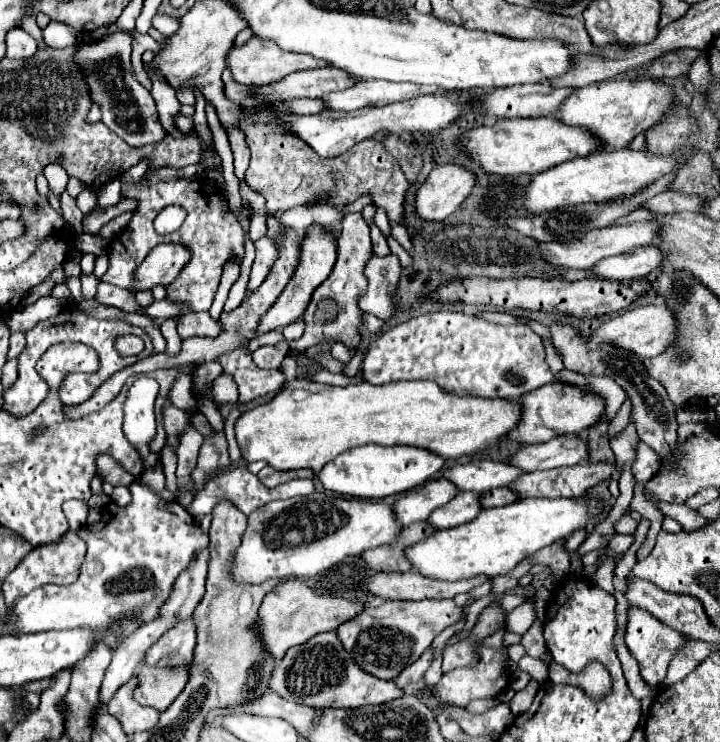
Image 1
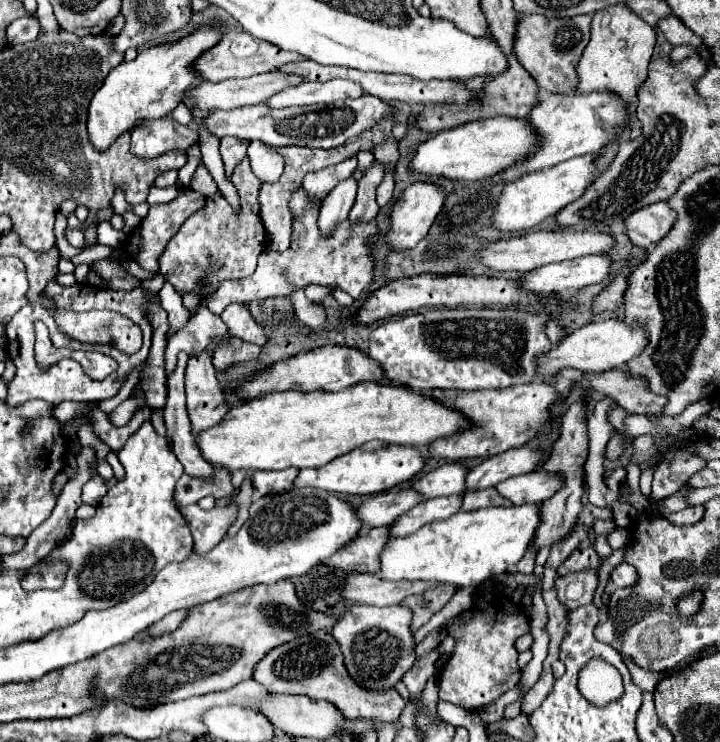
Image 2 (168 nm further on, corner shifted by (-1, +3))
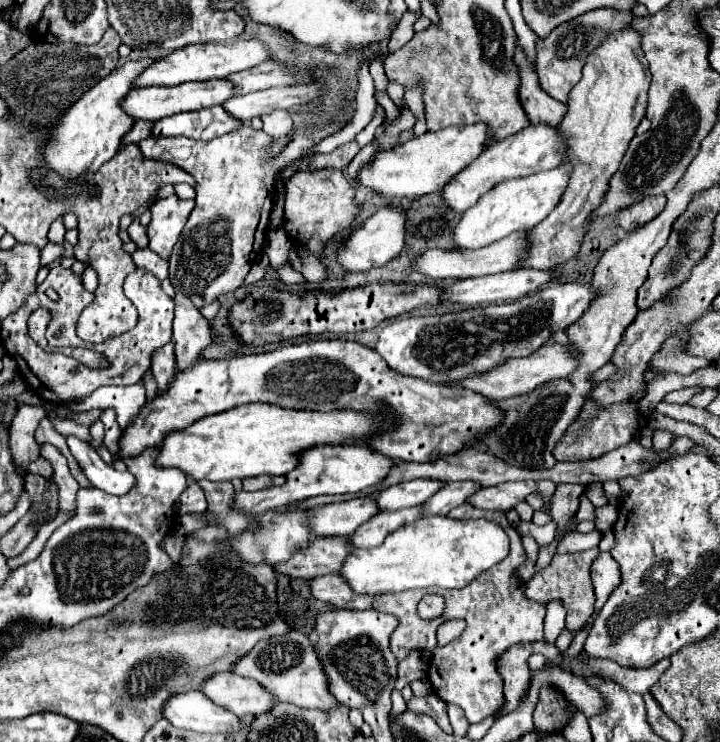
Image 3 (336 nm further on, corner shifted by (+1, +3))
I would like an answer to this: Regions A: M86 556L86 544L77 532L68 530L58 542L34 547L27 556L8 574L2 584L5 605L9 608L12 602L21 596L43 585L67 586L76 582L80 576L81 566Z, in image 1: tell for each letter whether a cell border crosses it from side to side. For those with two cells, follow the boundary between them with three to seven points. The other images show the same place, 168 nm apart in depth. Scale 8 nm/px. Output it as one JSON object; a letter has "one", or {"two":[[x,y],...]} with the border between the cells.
{"A":"one"}

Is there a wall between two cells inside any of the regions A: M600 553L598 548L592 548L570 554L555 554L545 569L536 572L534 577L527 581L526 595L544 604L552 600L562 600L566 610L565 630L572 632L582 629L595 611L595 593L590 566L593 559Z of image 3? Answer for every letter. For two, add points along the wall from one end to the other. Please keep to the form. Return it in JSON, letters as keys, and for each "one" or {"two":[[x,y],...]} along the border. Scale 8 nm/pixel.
{"A":"one"}

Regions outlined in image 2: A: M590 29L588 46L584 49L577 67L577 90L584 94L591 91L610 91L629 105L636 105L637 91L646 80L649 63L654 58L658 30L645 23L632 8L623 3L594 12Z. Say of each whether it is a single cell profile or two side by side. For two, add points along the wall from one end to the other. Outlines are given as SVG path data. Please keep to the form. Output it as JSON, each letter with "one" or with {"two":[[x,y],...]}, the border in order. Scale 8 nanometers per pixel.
{"A":"one"}

